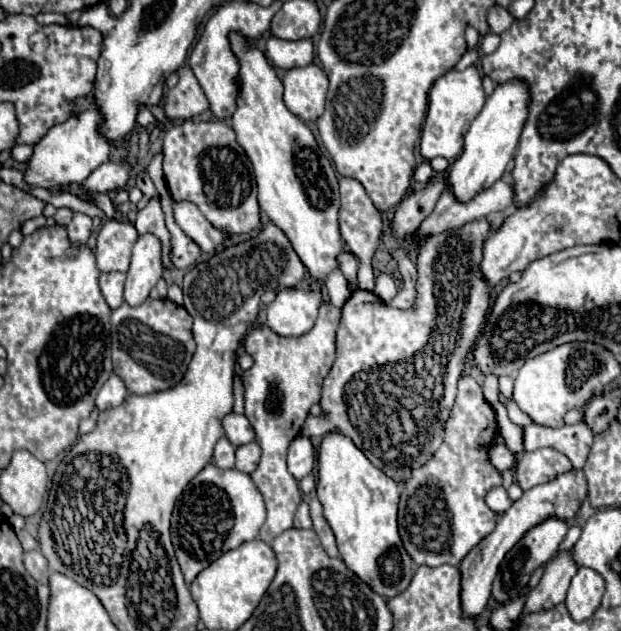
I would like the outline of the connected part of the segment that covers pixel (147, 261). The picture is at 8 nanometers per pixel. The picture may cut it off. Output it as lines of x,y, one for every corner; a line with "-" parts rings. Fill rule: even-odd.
153,234
139,236
133,246
131,266
127,270
127,282
123,294
125,302
129,306
143,304
161,276
163,276
163,264
161,264
159,240

